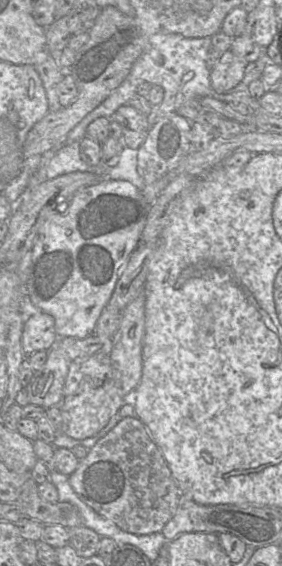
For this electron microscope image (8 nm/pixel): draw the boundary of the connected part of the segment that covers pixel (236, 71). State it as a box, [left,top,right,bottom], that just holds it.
[210,50,248,93]

